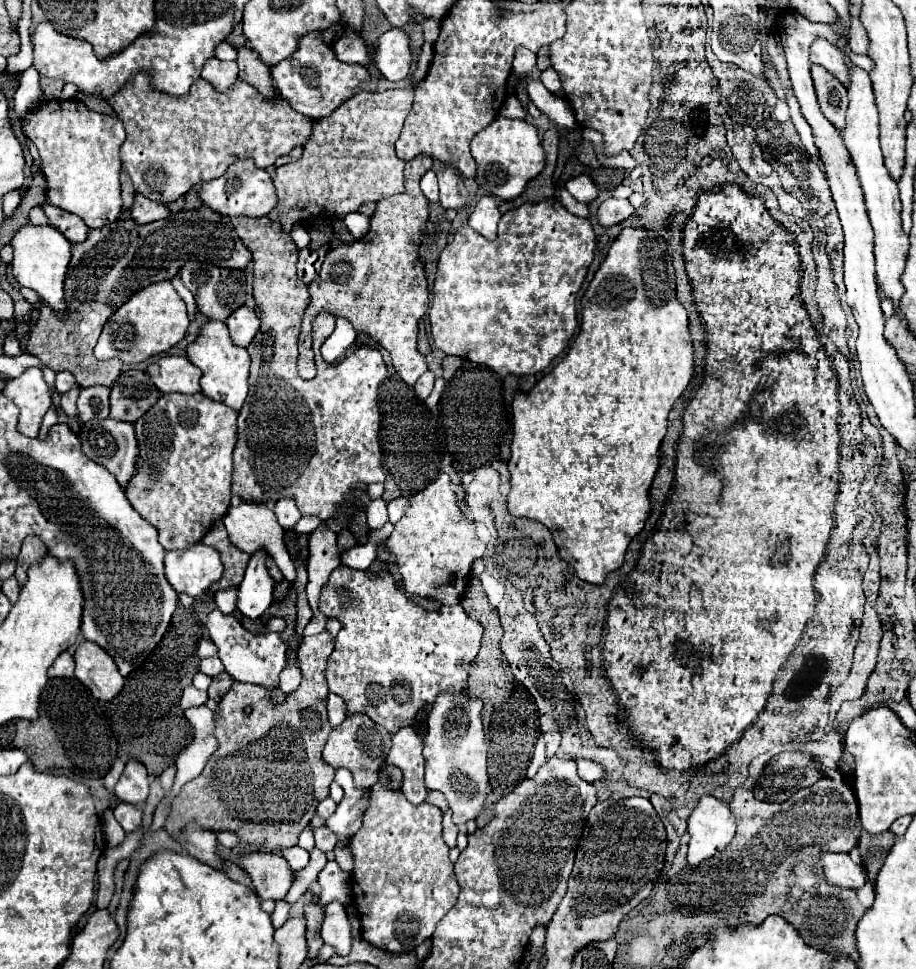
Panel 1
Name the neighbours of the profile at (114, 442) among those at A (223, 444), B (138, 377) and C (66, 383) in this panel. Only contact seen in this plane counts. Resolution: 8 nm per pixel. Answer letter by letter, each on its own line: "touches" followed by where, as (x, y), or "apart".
A: touches (137, 455)
B: touches (121, 420)
C: apart

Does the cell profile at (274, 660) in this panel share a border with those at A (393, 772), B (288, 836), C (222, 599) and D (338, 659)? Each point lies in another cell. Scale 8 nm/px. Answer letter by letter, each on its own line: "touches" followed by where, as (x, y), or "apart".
A: apart
B: touches (253, 683)
C: touches (224, 612)
D: apart

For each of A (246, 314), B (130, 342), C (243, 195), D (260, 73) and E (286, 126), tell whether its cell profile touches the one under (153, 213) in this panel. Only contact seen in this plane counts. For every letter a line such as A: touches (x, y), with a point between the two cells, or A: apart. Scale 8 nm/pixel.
A: apart
B: apart
C: apart
D: apart
E: touches (149, 198)

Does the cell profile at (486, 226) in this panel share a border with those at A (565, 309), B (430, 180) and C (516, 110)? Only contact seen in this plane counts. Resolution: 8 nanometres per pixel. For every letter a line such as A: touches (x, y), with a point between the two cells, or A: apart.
A: touches (482, 235)
B: apart
C: apart

